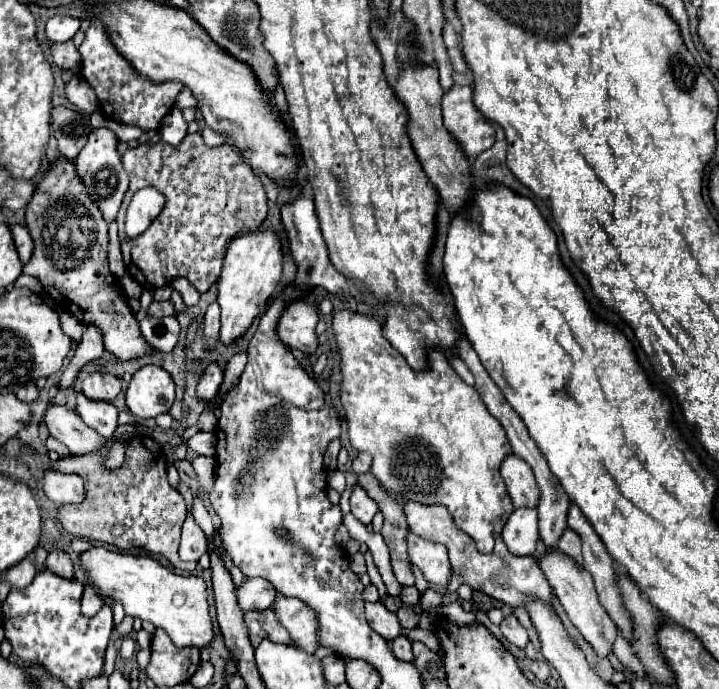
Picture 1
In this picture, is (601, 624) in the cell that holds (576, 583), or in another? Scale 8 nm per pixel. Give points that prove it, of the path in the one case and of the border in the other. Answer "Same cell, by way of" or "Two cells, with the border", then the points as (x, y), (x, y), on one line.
Same cell, by way of (592, 603)

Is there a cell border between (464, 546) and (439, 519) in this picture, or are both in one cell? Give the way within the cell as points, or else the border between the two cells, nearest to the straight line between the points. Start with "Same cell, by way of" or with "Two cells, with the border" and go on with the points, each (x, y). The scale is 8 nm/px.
Same cell, by way of (452, 532)

